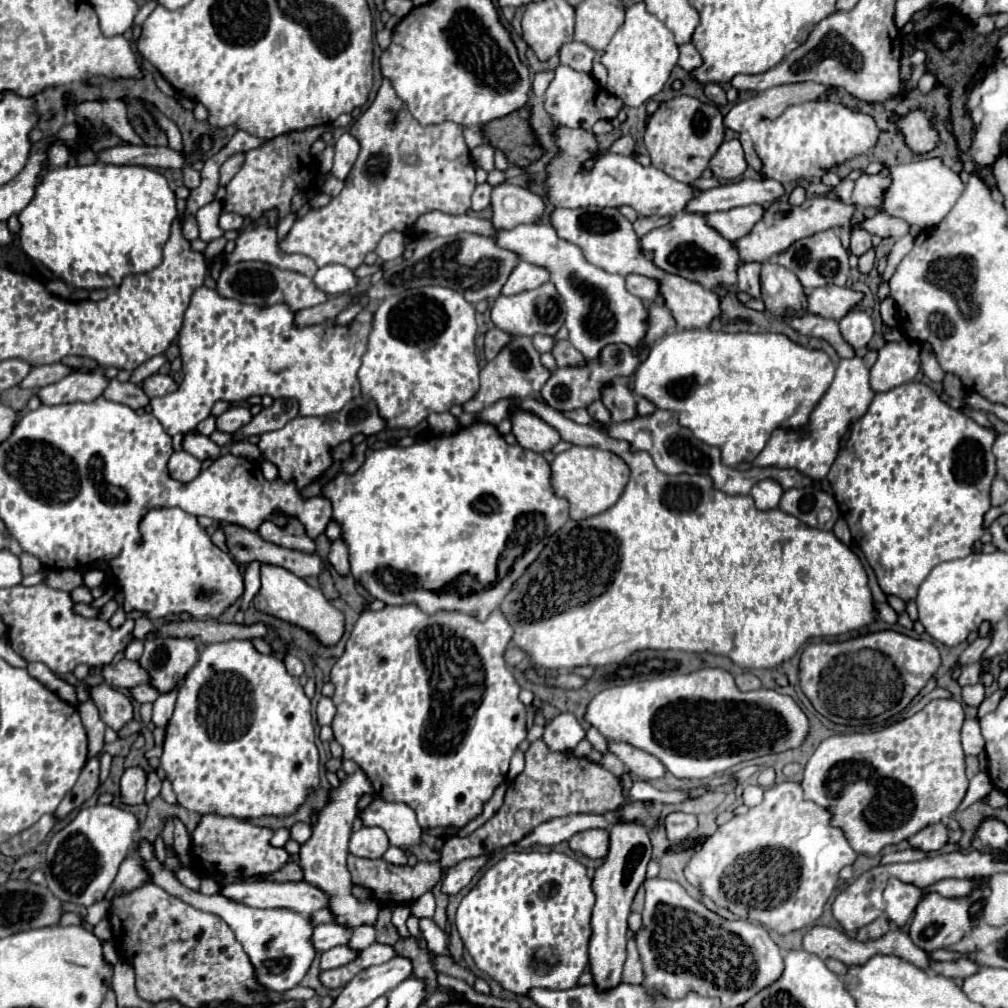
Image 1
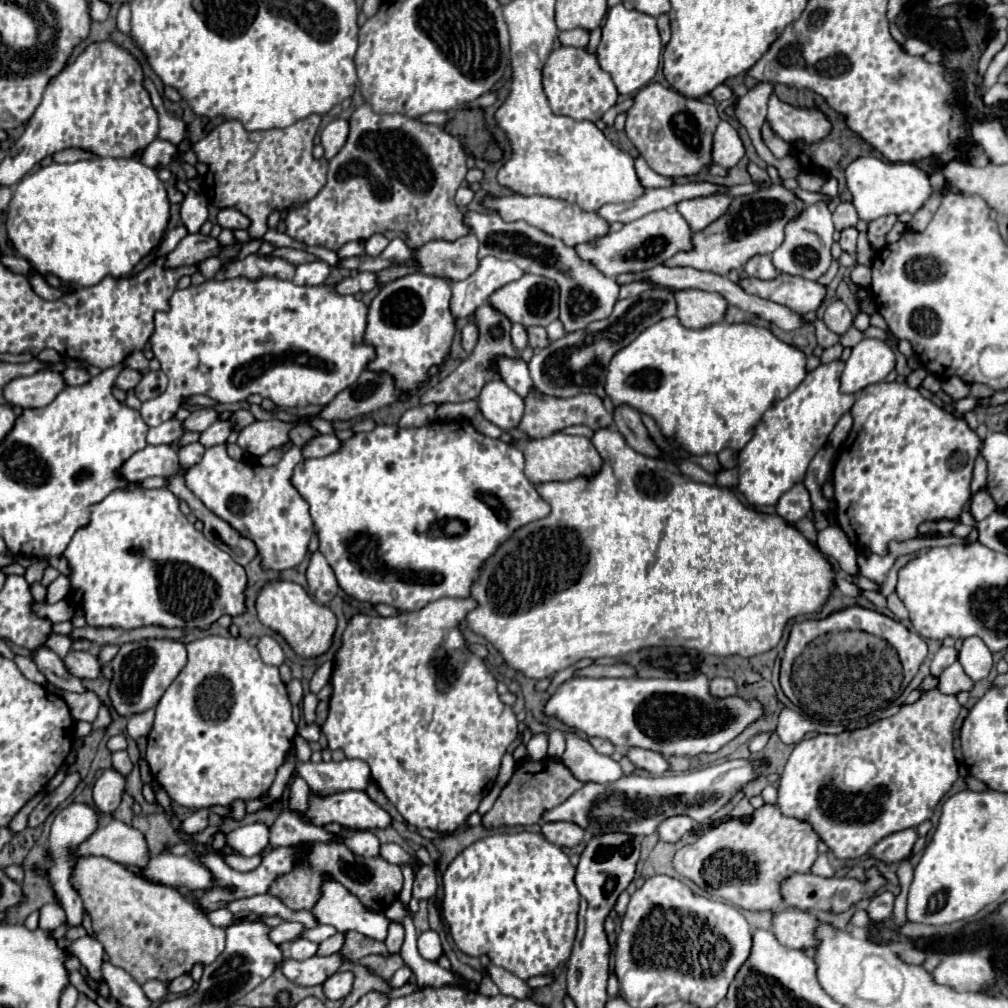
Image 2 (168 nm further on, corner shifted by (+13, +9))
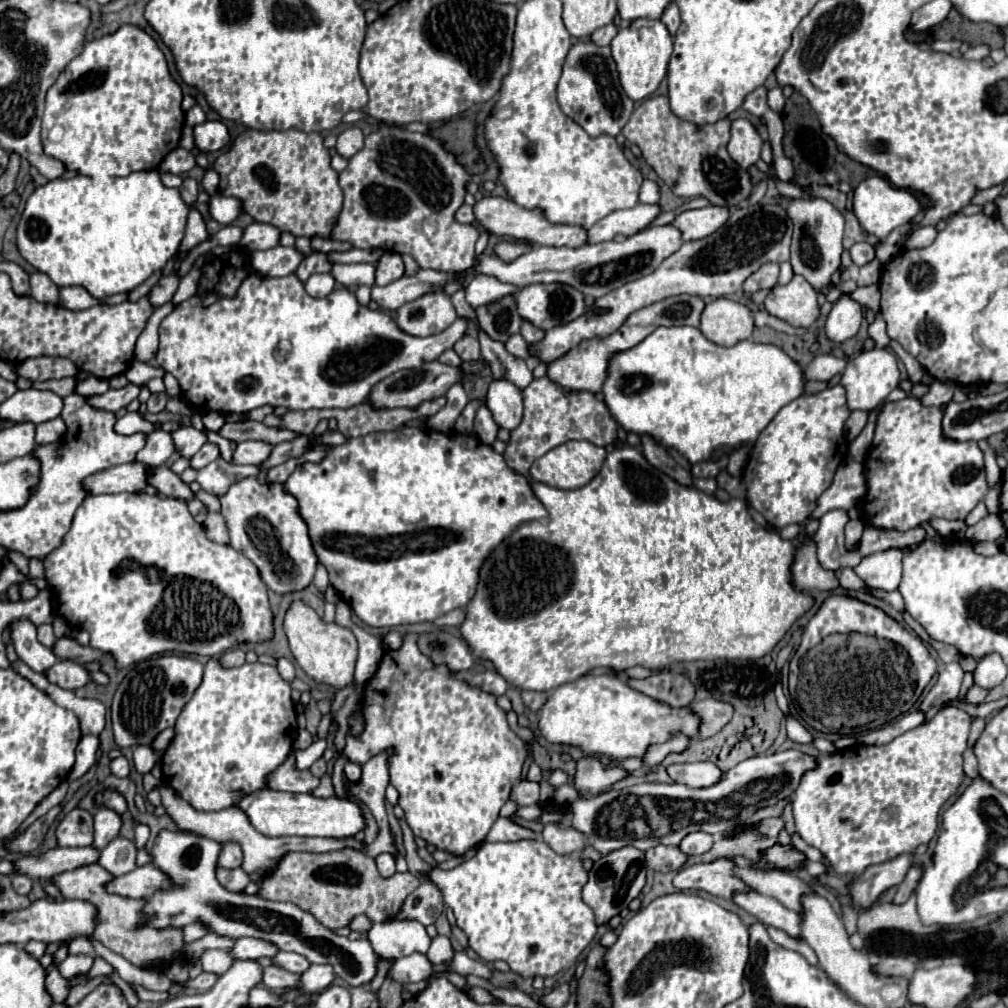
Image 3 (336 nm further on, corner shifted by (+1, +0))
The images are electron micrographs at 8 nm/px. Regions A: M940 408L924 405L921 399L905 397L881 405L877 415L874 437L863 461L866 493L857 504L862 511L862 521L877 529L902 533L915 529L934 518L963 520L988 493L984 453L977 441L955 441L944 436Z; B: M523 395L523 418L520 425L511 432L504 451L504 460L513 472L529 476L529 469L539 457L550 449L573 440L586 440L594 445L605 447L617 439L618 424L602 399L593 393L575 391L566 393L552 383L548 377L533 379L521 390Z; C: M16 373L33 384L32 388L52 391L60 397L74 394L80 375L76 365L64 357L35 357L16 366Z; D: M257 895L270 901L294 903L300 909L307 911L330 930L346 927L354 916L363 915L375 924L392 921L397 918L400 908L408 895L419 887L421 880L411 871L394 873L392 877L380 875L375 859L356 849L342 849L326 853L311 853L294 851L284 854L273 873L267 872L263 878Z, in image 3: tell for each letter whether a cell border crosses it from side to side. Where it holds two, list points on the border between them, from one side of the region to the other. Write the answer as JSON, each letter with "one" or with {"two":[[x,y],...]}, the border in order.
{"A":"one","B":"one","C":{"two":[[77,376],[49,378],[33,382]]},"D":"one"}

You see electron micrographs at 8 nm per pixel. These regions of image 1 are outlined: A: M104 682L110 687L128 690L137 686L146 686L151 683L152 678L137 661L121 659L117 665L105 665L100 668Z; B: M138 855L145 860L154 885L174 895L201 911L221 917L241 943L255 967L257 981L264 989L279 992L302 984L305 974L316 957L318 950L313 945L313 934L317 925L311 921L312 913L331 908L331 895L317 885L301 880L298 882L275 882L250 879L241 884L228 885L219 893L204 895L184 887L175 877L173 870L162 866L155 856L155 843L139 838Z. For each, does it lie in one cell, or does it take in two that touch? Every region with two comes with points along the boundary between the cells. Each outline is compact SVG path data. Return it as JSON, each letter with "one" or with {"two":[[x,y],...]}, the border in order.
{"A":"one","B":{"two":[[219,894],[258,907],[291,908],[310,915]]}}

